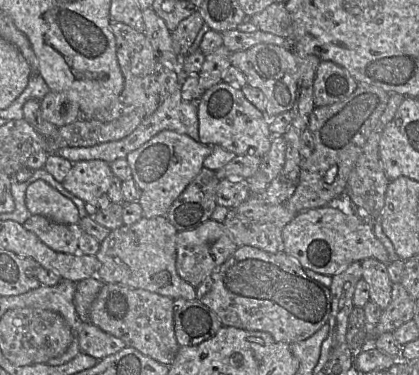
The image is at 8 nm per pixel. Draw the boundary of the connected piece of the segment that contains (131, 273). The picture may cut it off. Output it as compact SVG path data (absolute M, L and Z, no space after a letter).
M167 217L142 218L132 225L112 230L95 255L101 267L96 275L104 284L119 284L170 297L195 300L196 288L184 281L176 269L178 231Z

